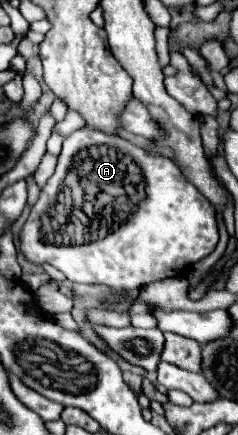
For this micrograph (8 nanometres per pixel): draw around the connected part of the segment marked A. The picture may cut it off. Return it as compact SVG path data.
M84 128L84 130L76 130L70 136L66 136L64 146L62 146L62 154L60 154L60 160L58 160L58 166L56 166L56 172L46 182L46 186L40 190L40 198L32 206L32 212L30 212L28 220L24 222L24 226L20 230L18 252L30 264L42 266L46 262L46 264L54 266L70 282L106 284L106 286L116 288L116 290L134 290L134 288L146 286L150 282L158 282L158 280L164 280L164 278L172 278L172 276L184 274L194 262L198 262L198 260L206 258L210 252L214 252L216 244L218 244L218 224L216 224L212 202L208 202L208 198L204 194L200 194L198 188L186 180L182 170L172 160L168 160L164 156L150 156L146 150L134 146L132 142L128 142L128 140L124 140L120 136L110 136L110 134L104 134L100 130Z

